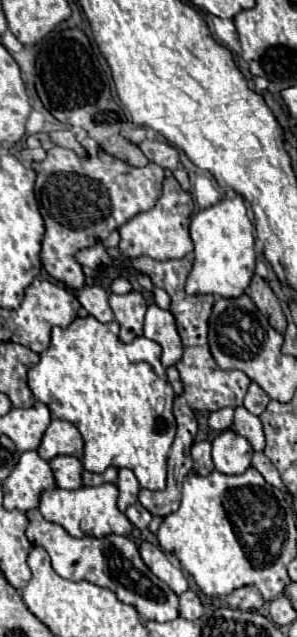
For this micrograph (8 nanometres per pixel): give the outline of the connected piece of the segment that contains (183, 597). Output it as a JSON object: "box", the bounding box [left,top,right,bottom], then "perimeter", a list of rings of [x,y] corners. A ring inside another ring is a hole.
{"box":[179,591,203,621],"perimeter":[[[185,591],[179,595],[179,617],[195,621],[203,615],[203,605],[193,591]]]}

